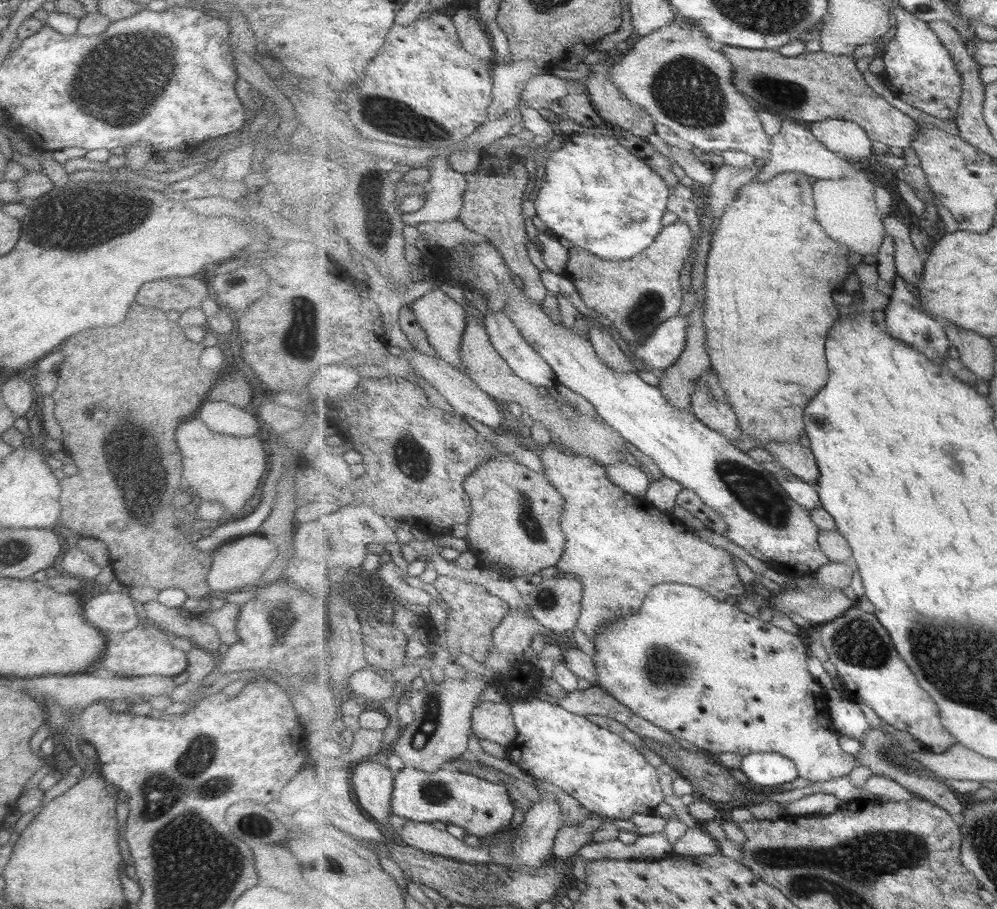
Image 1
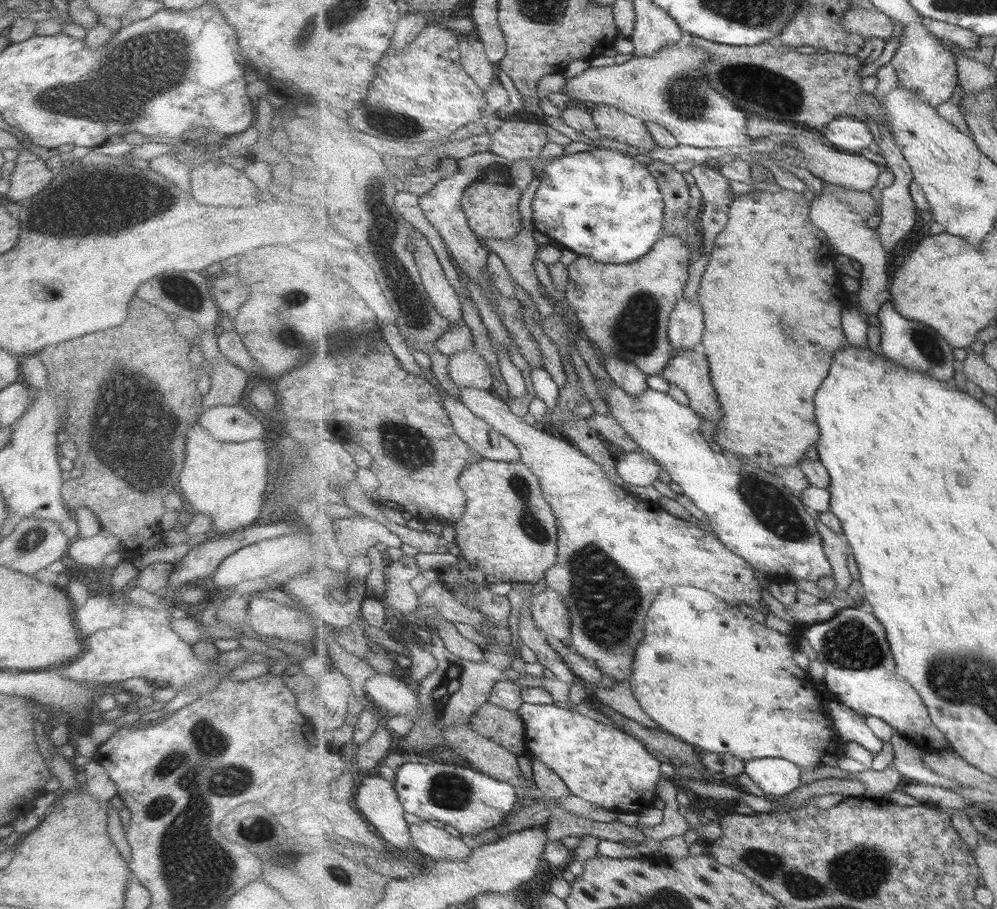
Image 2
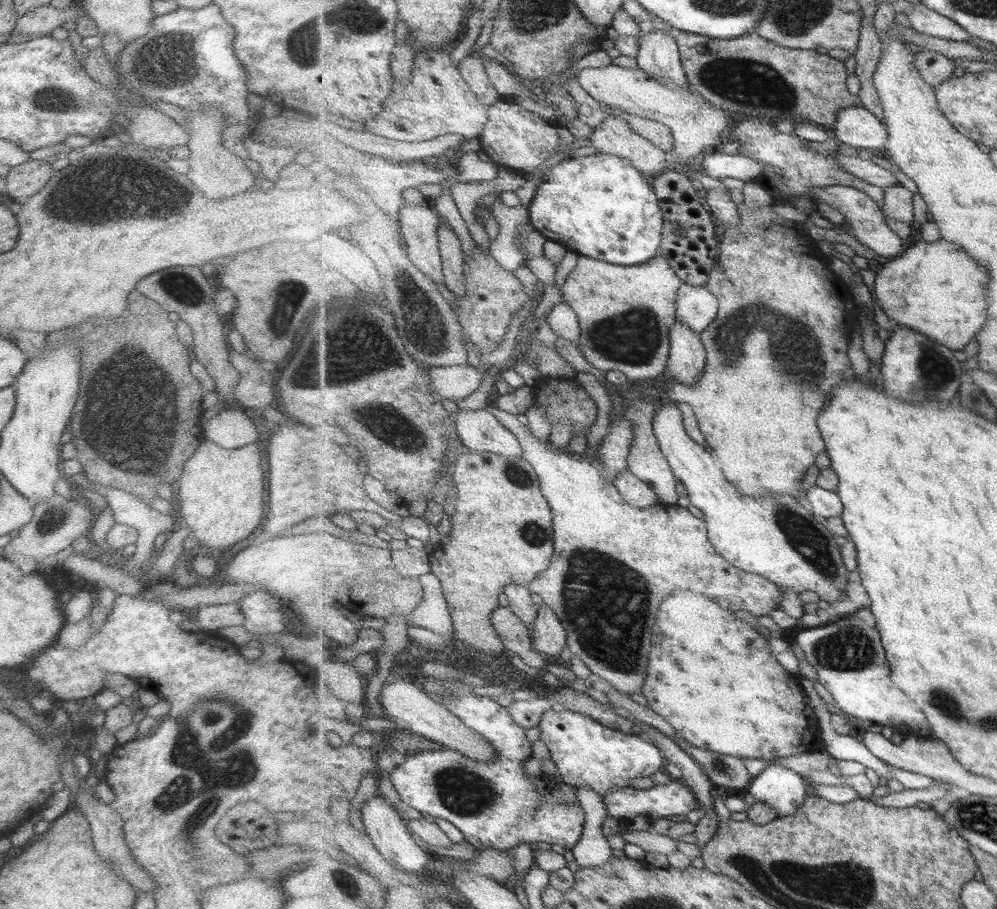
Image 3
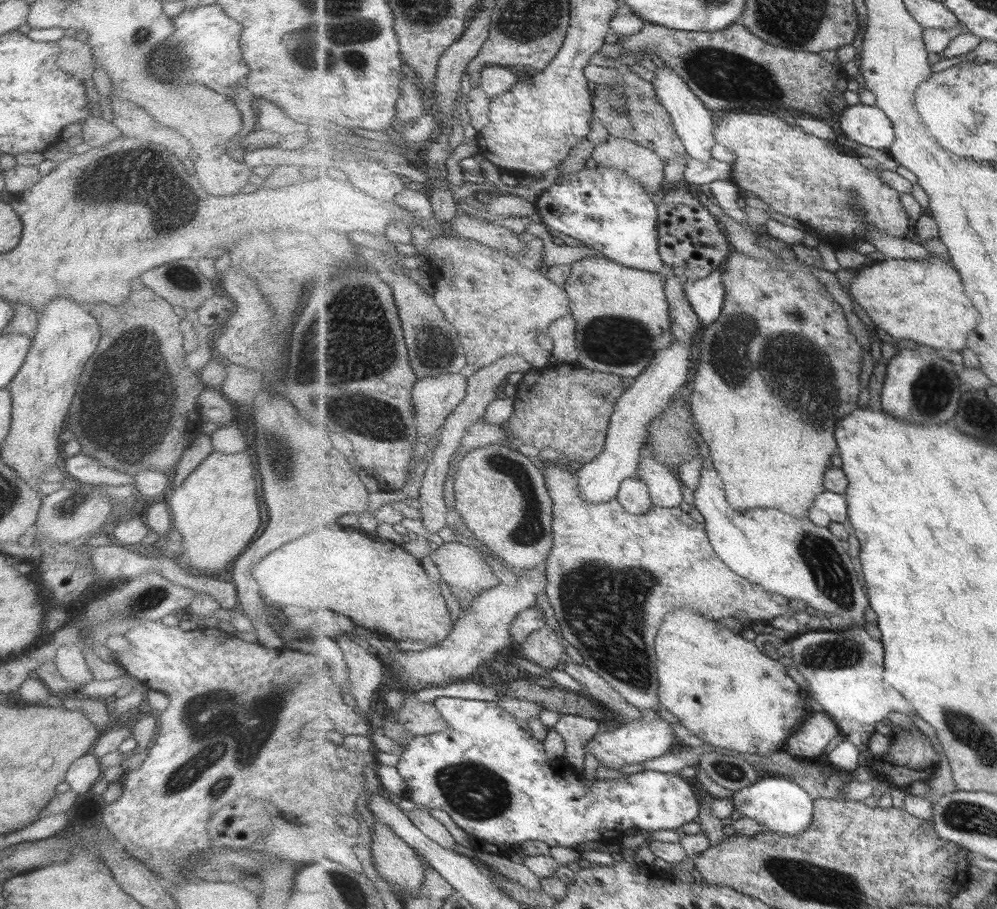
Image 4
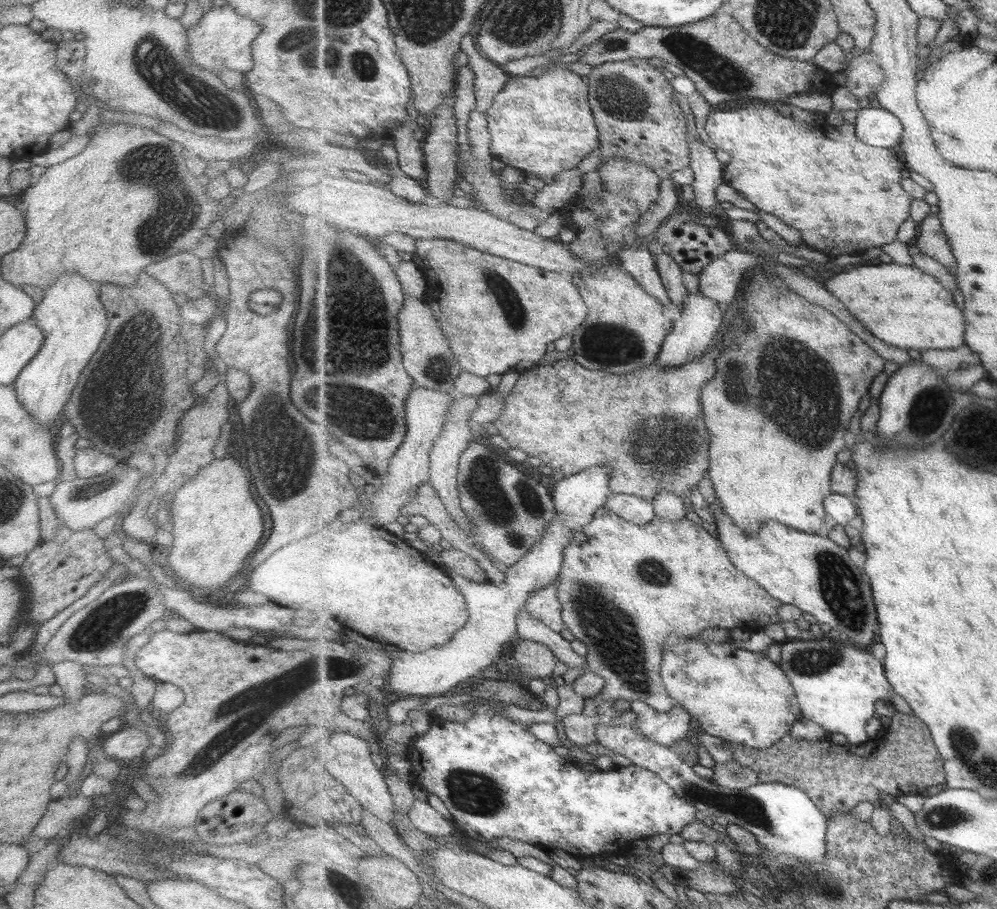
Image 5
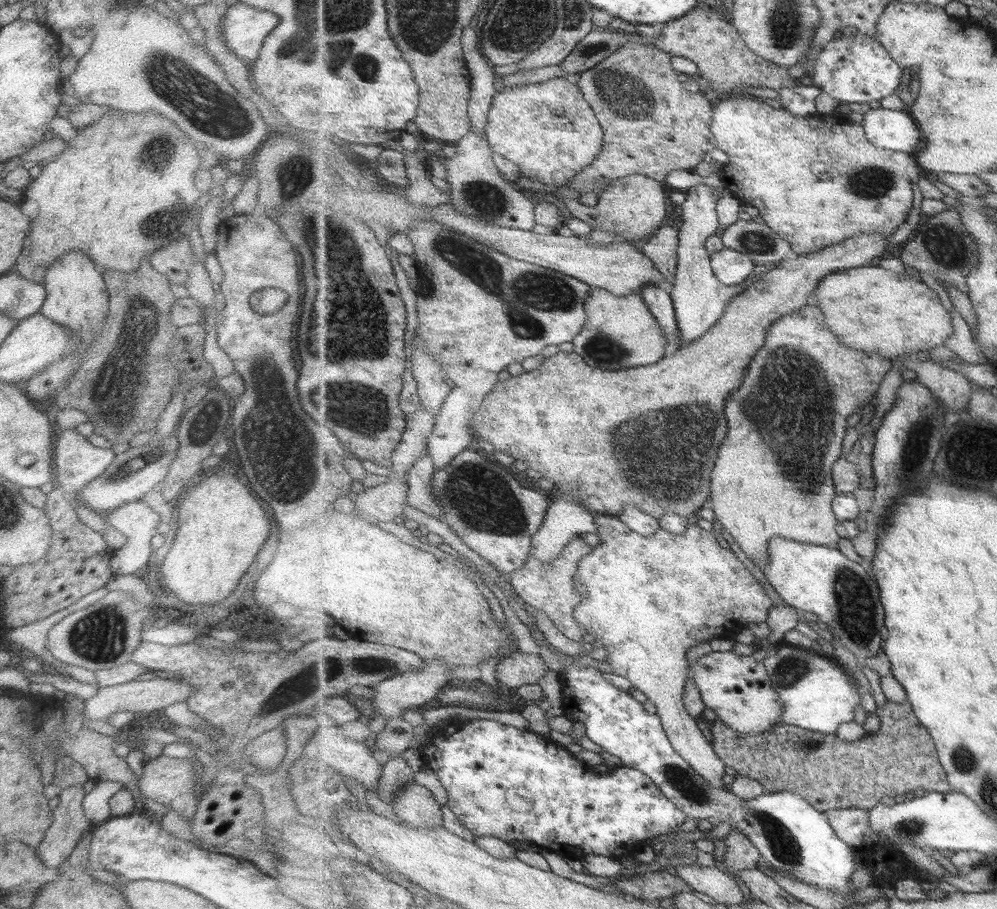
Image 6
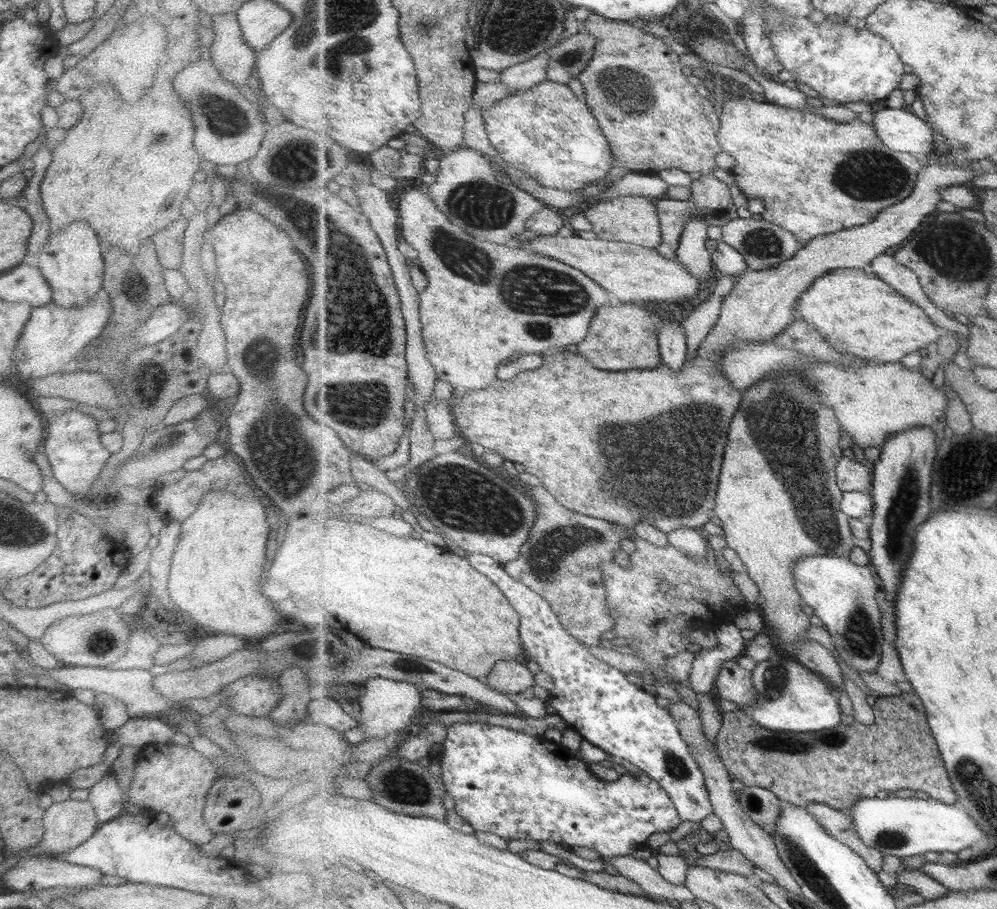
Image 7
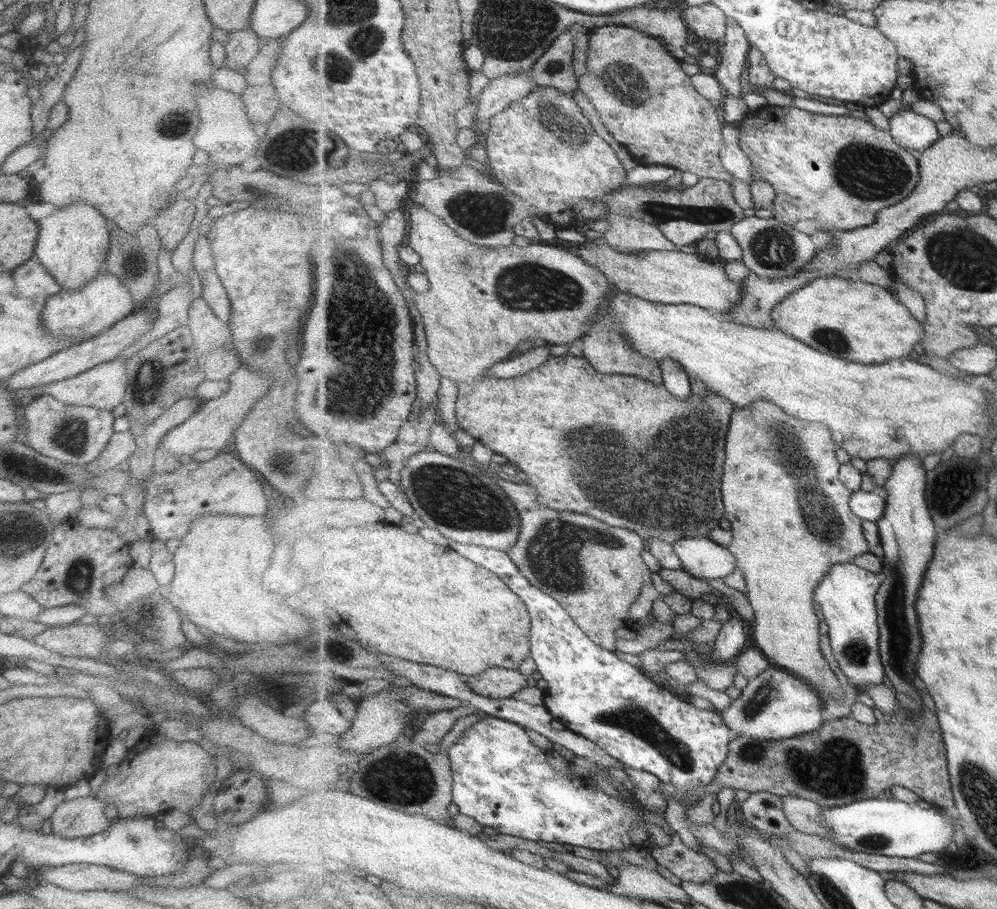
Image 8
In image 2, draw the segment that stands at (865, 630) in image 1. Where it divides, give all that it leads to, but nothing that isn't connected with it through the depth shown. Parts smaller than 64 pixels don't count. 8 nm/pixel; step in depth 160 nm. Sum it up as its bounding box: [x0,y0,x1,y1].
[803,606,952,750]

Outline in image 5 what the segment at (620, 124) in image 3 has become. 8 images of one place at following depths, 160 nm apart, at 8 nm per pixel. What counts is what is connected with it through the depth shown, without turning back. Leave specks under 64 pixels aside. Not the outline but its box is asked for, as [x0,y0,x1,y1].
[598,157,662,214]

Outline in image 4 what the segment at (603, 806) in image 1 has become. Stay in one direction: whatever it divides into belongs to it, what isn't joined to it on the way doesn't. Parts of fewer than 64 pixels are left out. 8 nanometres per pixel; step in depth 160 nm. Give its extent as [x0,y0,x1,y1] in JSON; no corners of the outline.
[584,714,679,770]

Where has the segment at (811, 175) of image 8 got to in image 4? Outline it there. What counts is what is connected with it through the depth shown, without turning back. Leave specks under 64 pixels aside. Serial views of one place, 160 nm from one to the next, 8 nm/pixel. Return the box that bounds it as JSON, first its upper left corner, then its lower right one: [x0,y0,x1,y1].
[713,113,914,251]

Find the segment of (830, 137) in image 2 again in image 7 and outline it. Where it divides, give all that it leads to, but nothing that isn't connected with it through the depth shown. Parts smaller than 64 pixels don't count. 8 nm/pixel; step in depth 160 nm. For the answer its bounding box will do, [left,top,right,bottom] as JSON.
[873,107,935,155]

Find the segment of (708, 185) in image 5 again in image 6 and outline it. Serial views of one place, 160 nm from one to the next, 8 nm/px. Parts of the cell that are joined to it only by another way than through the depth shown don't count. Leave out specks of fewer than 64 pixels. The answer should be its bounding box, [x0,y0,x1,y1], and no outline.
[670,184,782,345]

